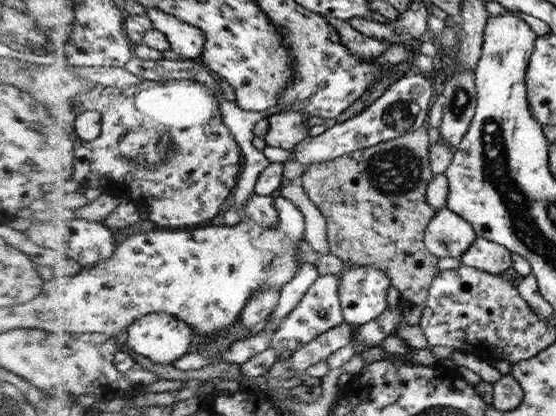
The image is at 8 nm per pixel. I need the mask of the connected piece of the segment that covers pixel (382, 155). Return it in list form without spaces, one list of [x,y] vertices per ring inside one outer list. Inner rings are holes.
[[[427,126],[419,127],[413,132],[375,146],[309,165],[299,181],[311,202],[315,203],[325,217],[330,252],[340,256],[346,269],[362,264],[377,266],[389,275],[402,298],[415,305],[426,301],[434,278],[441,272],[438,270],[438,255],[431,254],[425,243],[427,225],[436,215],[426,199],[429,181],[435,175],[430,166],[431,146]]]

